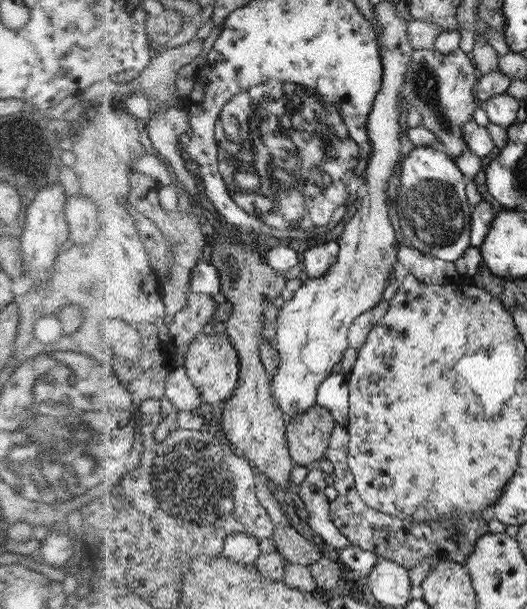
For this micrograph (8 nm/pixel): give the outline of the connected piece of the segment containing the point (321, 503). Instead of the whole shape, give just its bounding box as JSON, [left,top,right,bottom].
[300,467,349,553]

